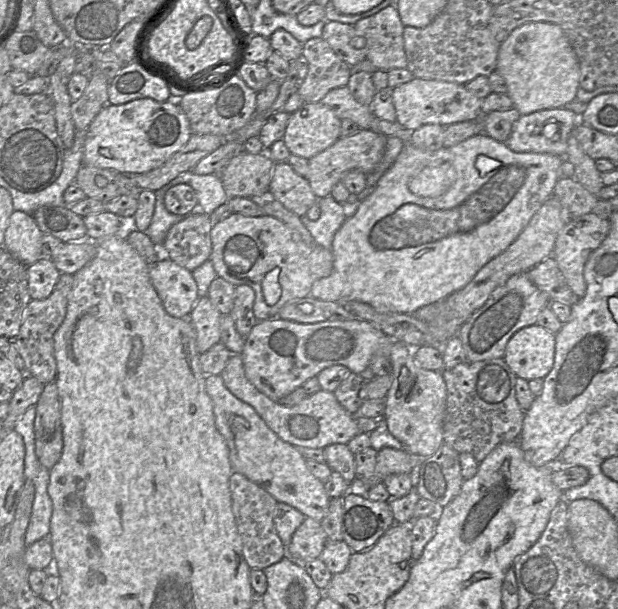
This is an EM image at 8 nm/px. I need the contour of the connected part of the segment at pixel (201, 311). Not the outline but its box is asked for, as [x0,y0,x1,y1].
[187,296,222,354]

